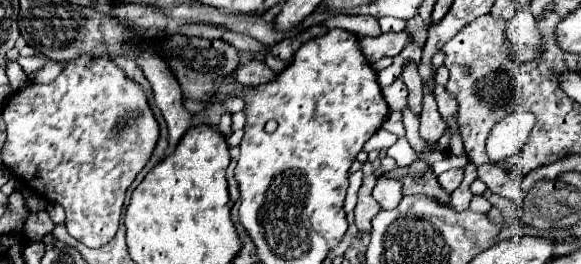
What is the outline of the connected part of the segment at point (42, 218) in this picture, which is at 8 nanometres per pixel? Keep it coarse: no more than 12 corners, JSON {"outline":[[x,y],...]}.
{"outline":[[29,214],[23,234],[31,242],[41,242],[55,224],[49,214]]}

